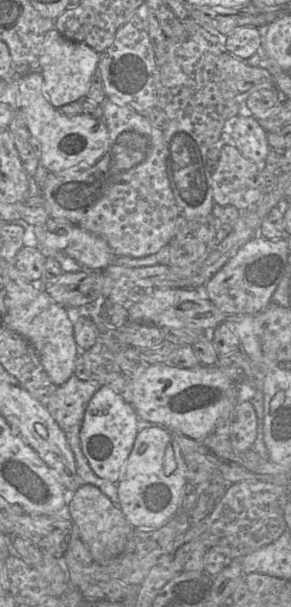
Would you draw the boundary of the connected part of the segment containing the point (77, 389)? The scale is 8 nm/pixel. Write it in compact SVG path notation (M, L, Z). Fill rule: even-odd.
M72 375L64 384L57 387L54 395L46 407L52 417L58 423L59 427L65 433L67 441L73 451L76 461L76 470L79 476L79 485L92 484L98 487L111 500L114 506L120 509L116 483L112 483L107 479L98 477L91 469L81 449L80 429L84 413L89 401L96 393L96 391L101 387L102 386L98 383L97 380L84 381L80 380L77 376Z

